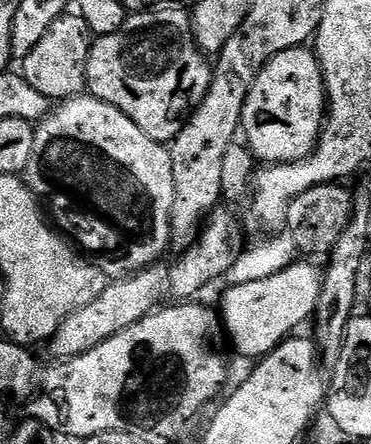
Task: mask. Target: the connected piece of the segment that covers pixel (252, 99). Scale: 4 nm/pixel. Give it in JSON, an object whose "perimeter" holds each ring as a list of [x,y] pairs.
{"perimeter":[[[304,45],[294,47],[293,49],[285,49],[285,53],[277,53],[277,57],[273,57],[265,65],[265,69],[261,69],[261,73],[257,77],[257,81],[253,81],[253,89],[249,89],[249,93],[245,97],[245,109],[243,110],[242,134],[247,134],[245,138],[246,146],[251,148],[251,154],[256,160],[263,165],[274,165],[276,163],[296,163],[308,157],[315,152],[315,146],[319,143],[319,134],[323,131],[323,121],[327,118],[327,90],[325,89],[325,81],[323,80],[323,70],[319,64],[319,59],[310,46]]]}

